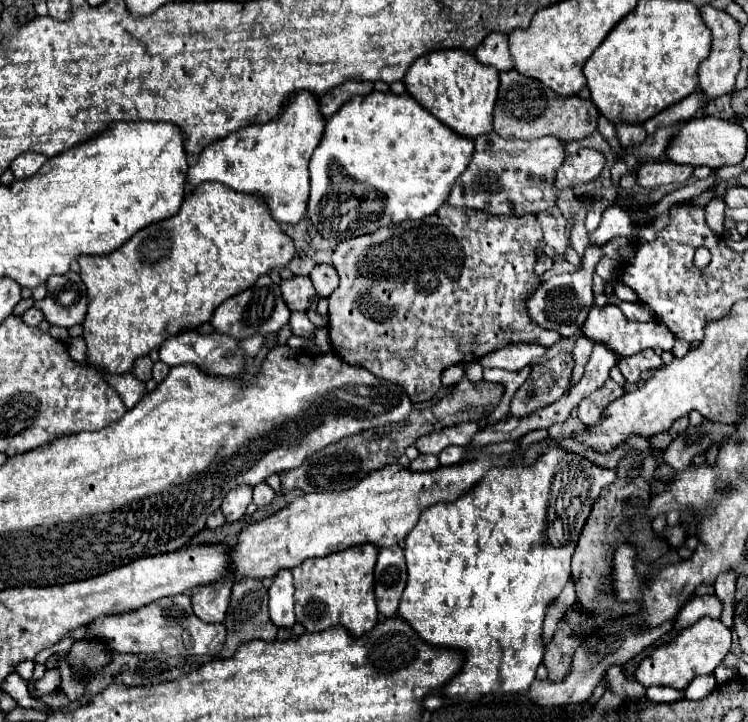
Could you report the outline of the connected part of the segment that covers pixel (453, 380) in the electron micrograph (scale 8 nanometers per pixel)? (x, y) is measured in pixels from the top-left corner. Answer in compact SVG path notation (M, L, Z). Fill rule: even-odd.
M453 365L453 367L449 367L449 369L443 371L443 375L441 375L441 383L443 383L443 387L457 385L457 383L463 379L463 375L465 375L463 367L461 367L461 365Z

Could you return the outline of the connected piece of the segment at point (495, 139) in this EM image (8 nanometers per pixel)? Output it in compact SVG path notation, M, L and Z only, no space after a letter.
M497 133L481 135L475 139L473 159L471 159L467 171L463 173L463 177L459 177L459 181L455 181L455 189L451 191L451 197L447 199L447 203L455 205L455 207L479 209L479 211L485 211L491 215L527 215L527 213L549 211L557 201L557 197L553 197L553 193L551 193L551 173L555 173L555 169L559 169L559 165L563 161L565 161L565 143L551 135L533 139L533 141L503 139Z

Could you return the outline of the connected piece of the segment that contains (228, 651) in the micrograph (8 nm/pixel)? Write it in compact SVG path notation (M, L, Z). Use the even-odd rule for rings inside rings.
M243 579L233 585L231 607L227 611L225 625L227 625L227 641L225 641L219 657L231 657L235 653L235 649L247 641L253 641L253 639L273 641L277 637L277 627L271 623L269 611L267 611L267 589L263 587L261 581Z

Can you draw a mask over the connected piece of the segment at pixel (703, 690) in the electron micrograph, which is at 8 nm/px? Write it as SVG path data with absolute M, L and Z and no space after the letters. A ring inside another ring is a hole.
M707 675L707 677L697 677L695 681L691 681L691 685L685 689L685 699L689 701L701 701L705 699L707 695L711 695L717 687L717 681L713 675Z

